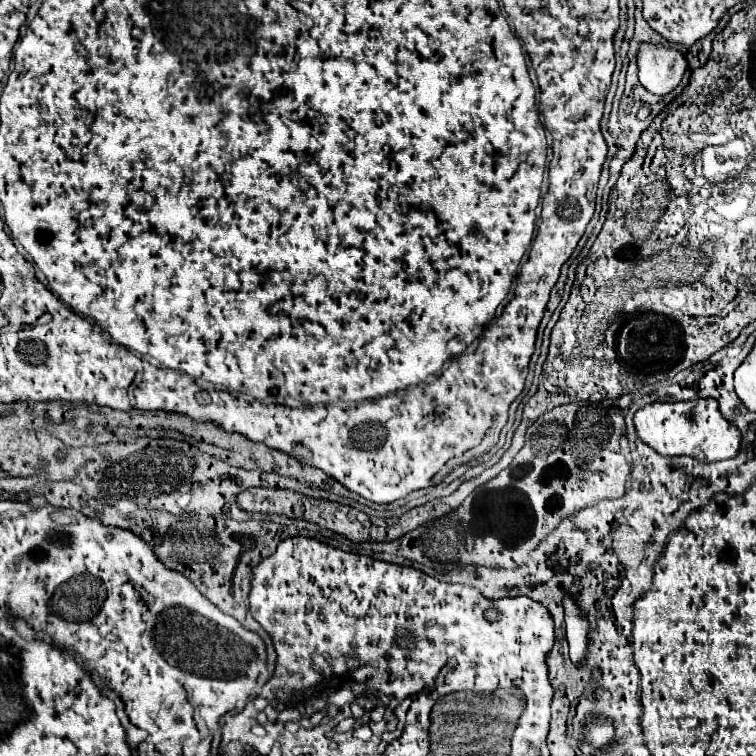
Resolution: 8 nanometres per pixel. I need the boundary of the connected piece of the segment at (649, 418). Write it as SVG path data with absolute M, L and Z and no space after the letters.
M713 397L681 403L649 403L635 413L633 421L637 435L661 455L689 455L699 461L711 463L731 459L741 449L741 431L731 421L725 421L725 417L721 417L719 405L717 401L713 401Z

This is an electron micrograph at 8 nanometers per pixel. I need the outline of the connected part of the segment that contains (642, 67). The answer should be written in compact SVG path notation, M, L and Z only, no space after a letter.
M641 45L637 65L640 83L654 95L671 93L687 69L687 61L679 51L657 45Z

